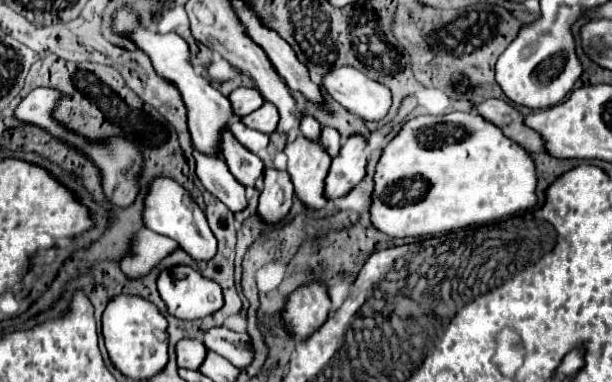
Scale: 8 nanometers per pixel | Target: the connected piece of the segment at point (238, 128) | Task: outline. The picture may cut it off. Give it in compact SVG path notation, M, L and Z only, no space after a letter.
M236 121L234 125L230 125L230 131L252 153L260 153L268 145L268 135L262 135L260 131L254 131L254 129L246 127L242 121Z

